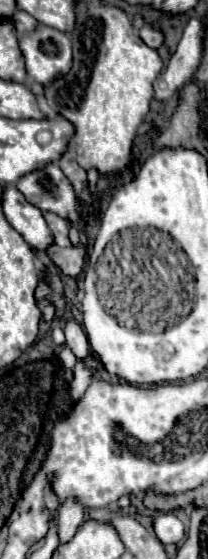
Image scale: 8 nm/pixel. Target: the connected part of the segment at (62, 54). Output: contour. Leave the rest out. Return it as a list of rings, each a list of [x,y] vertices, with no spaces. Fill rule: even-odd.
[[[39,24],[33,32],[19,36],[27,74],[39,84],[51,84],[57,74],[65,74],[71,62],[71,40],[65,32]]]

